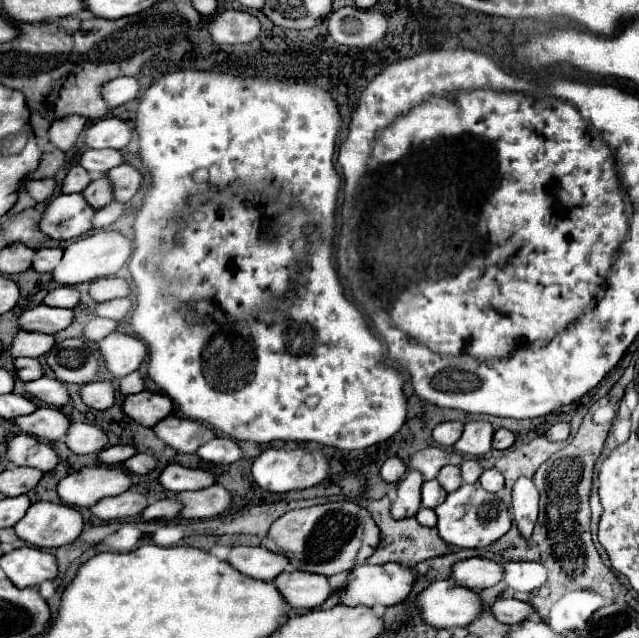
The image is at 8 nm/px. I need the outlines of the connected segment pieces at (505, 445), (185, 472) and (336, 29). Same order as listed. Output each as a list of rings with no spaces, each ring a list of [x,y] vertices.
[[[498,429],[498,431],[494,433],[494,443],[492,443],[494,449],[504,451],[504,449],[510,449],[512,445],[514,445],[514,433],[512,433],[512,431],[508,431],[508,429]]]
[[[166,465],[158,477],[160,485],[166,491],[196,491],[196,489],[204,489],[208,485],[214,485],[214,475],[210,471],[204,469],[190,469],[190,467],[182,467],[182,465]]]
[[[340,7],[328,17],[328,33],[340,45],[370,47],[386,33],[388,21],[382,13],[362,11],[356,7]]]

